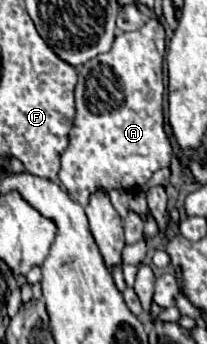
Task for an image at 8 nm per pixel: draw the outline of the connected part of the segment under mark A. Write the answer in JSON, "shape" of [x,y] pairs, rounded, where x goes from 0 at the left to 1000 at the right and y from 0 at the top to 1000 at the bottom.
{"shape":[[[725,52],[676,87],[580,93],[512,157],[473,157],[377,198],[367,250],[367,349],[338,384],[338,419],[300,448],[300,483],[280,517],[348,581],[415,599],[425,570],[473,552],[628,552],[705,535],[705,523],[763,494],[821,483],[831,424],[792,384],[792,215],[783,180],[802,151],[792,81],[754,52]]]}

